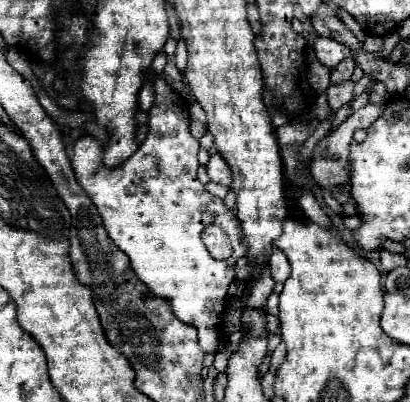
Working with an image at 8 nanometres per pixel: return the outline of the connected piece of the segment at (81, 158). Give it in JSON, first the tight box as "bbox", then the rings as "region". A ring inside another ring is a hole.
{"bbox":[71,75,247,353],"region":[[[163,75],[153,77],[153,87],[155,105],[149,111],[149,133],[133,157],[129,157],[117,169],[107,169],[101,165],[101,141],[85,135],[75,143],[71,163],[77,181],[95,203],[107,235],[129,257],[131,269],[135,271],[139,281],[143,281],[151,289],[151,293],[155,293],[155,297],[167,299],[167,303],[171,303],[171,311],[175,313],[175,317],[179,317],[179,321],[199,331],[199,345],[205,353],[217,353],[225,337],[221,315],[227,305],[227,287],[235,279],[237,259],[247,255],[247,241],[239,237],[239,221],[235,221],[235,211],[225,207],[223,199],[213,197],[197,179],[199,141],[193,139],[189,133],[189,105],[183,103],[175,91],[171,91]],[[207,225],[219,225],[221,229],[227,229],[233,245],[233,255],[229,259],[217,261],[207,253],[205,245],[201,243],[201,231]]]}

